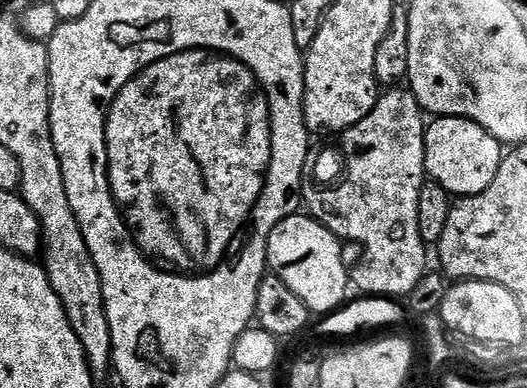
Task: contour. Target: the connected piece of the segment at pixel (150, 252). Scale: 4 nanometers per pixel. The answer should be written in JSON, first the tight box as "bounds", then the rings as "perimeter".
{"bounds":[106,50,272,274],"perimeter":[[[191,50],[188,52],[177,52],[163,60],[157,60],[155,64],[147,66],[143,72],[137,72],[130,81],[116,94],[116,98],[110,104],[110,112],[106,115],[106,153],[108,154],[108,178],[110,179],[110,189],[114,195],[114,200],[118,203],[118,209],[121,210],[126,224],[130,227],[130,232],[134,236],[134,243],[139,245],[151,260],[161,262],[167,269],[177,270],[182,274],[201,274],[209,272],[218,267],[227,259],[226,251],[230,248],[230,243],[238,236],[238,231],[243,231],[244,225],[251,219],[256,202],[262,193],[262,187],[266,181],[266,172],[270,169],[270,159],[272,158],[272,134],[270,133],[270,107],[266,101],[266,93],[262,91],[262,86],[257,78],[250,73],[249,68],[245,68],[239,60],[232,60],[228,56],[221,55],[209,50]]]}

